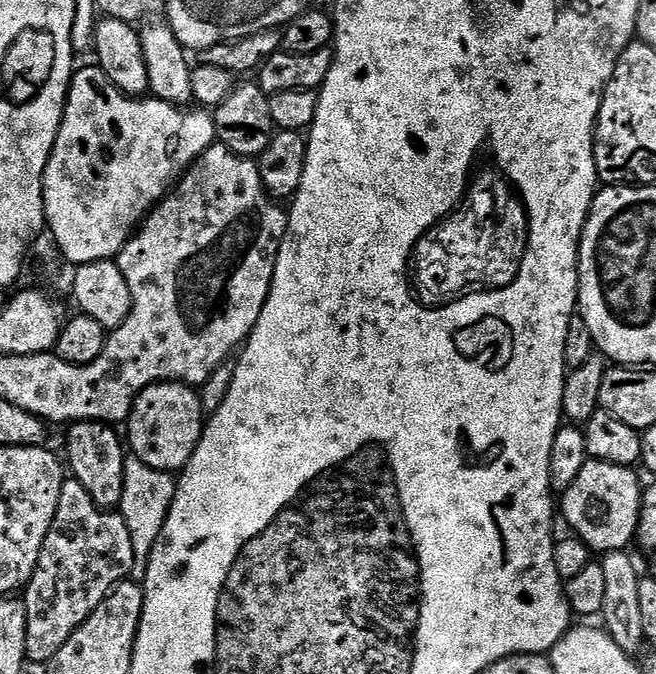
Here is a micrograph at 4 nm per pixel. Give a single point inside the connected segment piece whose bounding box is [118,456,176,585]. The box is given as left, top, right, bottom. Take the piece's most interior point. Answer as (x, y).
(147, 495)

